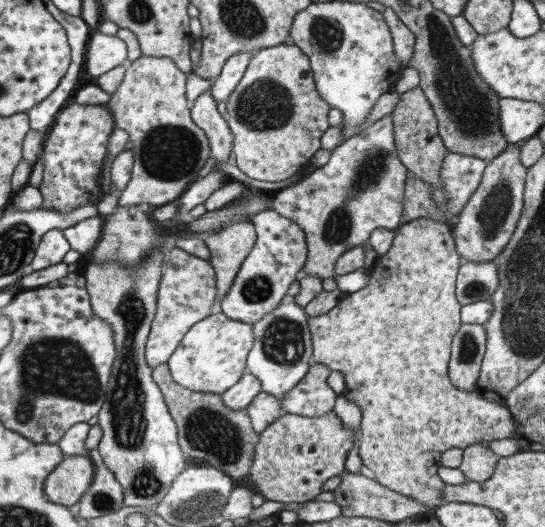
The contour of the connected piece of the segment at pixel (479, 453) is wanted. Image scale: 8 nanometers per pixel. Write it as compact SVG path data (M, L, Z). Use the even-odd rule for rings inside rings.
M470 445L462 450L462 460L457 468L468 481L482 482L493 473L499 458L486 445Z

